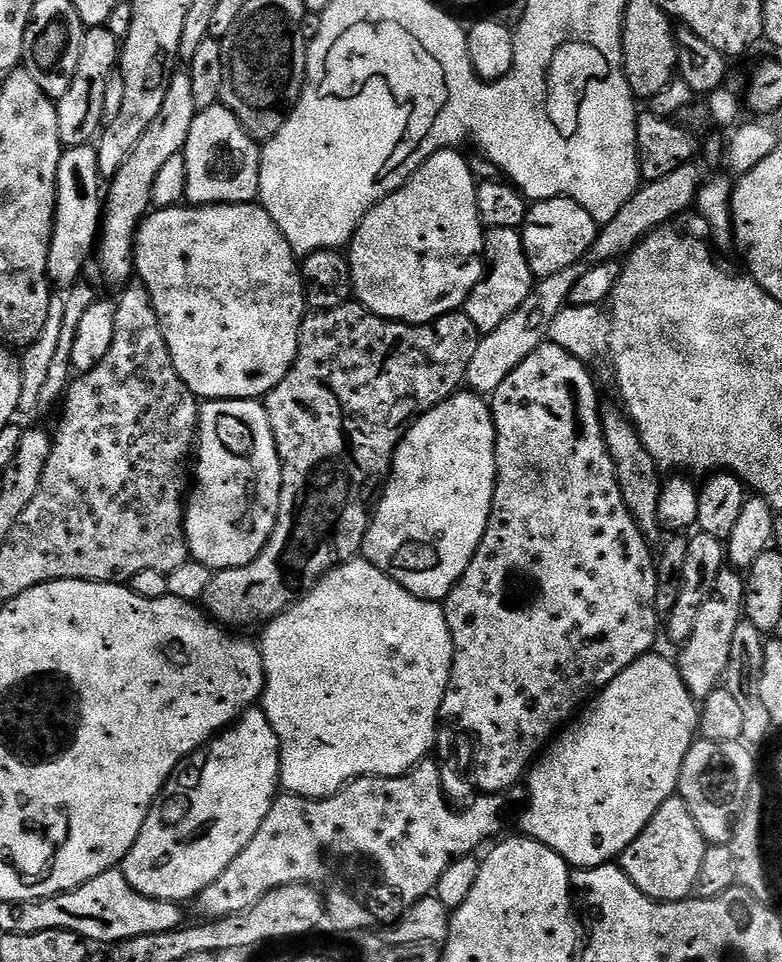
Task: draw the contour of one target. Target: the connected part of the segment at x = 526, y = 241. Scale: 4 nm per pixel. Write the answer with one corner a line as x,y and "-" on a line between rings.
571,196
535,201
529,207
523,225
519,229
522,246
526,254
526,262
530,266
533,277
537,281
545,280
550,278
550,274
562,274
562,270
581,263
585,259
583,256
587,257
591,253
592,244
596,241
597,231
598,225
594,222
594,218
590,218
588,211
582,206
578,206
578,202
574,202

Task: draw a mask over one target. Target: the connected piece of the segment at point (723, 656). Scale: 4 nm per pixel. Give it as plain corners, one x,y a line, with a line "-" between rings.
725,566
714,582
714,590
702,610
698,610
698,619
694,621
694,630
690,638
679,645
680,660
678,667
680,677
698,702
704,701
713,690
721,687
724,675
730,662
730,642
734,639
734,629
744,619
744,576
737,569

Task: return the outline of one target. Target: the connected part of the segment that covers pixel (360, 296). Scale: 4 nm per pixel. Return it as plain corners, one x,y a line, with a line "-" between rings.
443,148
411,176
397,192
391,192
368,211
352,235
346,255
355,299
387,320
403,324
429,324
447,312
463,309
465,300
484,276
485,225
476,201
477,179
472,176
468,156
454,148

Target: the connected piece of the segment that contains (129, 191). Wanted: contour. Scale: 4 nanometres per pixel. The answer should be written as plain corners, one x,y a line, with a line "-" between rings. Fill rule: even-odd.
180,70
177,76
175,73
169,79
166,98
162,98
162,110
158,110
154,122
146,126
146,134
138,138
134,150
131,150
116,176
107,185
106,195
102,200
98,243
94,249
94,264
96,260
100,267
100,276
106,283
123,286
133,279
136,232
140,229
140,221
152,208
154,174
162,170
162,166
171,156
184,151
186,134
190,134
190,122
194,122
197,111
190,78
187,71

